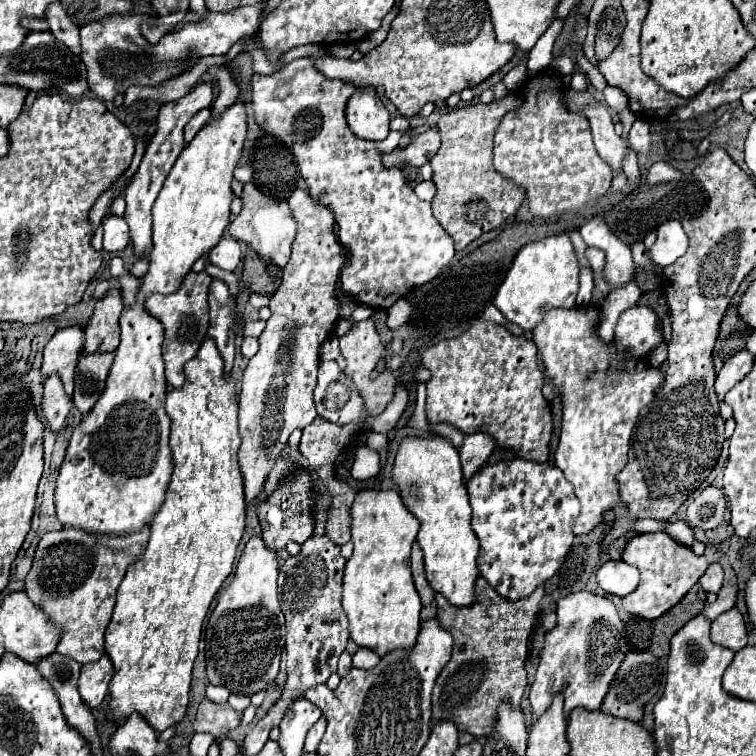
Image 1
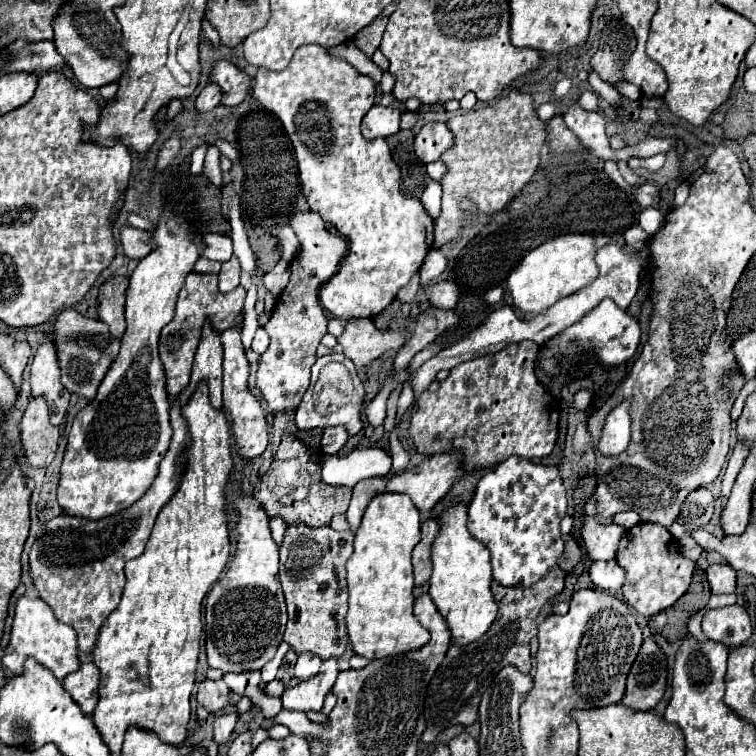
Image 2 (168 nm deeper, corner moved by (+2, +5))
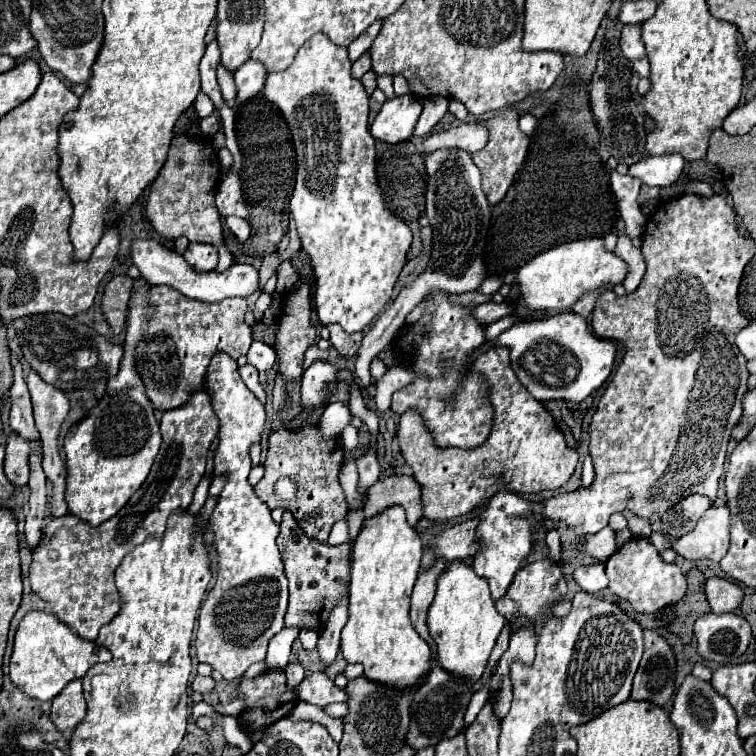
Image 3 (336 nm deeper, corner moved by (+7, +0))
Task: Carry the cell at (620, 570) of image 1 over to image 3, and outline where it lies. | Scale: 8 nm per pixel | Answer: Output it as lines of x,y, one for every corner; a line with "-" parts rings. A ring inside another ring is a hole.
602,563
588,565
588,567
578,567
574,571
574,581
586,593
598,593
598,591
608,587
608,577
606,577
606,571
604,571

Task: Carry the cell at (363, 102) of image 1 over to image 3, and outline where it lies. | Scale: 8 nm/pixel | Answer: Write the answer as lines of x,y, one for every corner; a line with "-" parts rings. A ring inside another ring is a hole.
414,93
388,99
372,123
372,137
386,143
408,141
422,113
422,99

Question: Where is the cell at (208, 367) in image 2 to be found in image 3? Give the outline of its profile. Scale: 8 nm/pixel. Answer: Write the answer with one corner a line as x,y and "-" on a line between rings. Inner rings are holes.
196,391
186,407
164,411
160,419
160,453
156,455
148,479
118,511
118,515
98,527
92,527
74,515
52,519
48,527
44,527
42,543
32,551
30,585
34,593
48,603
50,611
80,637
94,641
100,627
120,613
122,597
114,583
116,567
124,555
144,543
146,537
162,539
166,521
174,511
188,509
194,491
204,477
206,463
198,463
202,463
216,433
218,419
212,411
208,393

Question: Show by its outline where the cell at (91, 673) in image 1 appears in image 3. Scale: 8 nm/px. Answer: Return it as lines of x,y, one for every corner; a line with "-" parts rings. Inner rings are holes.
76,679
56,699
52,699
52,723
60,733
74,729
86,715
86,701
82,683

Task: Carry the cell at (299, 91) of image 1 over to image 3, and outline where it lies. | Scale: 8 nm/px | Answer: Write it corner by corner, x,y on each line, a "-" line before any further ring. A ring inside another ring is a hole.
316,33
300,47
288,69
268,75
264,95
282,111
292,133
296,181
290,195
290,213
296,221
302,249
312,263
318,319
334,321
342,325
344,331
356,333
370,325
392,297
394,283
406,263
412,231
384,207
376,179
374,137
368,131
368,95
362,83
350,75
350,65
346,47
334,45
326,33

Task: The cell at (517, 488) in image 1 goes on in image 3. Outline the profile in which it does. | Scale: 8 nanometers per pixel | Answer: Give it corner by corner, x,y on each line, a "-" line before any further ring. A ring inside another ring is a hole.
500,489
500,495
494,495
490,503
486,503
486,507
482,509
478,527
482,551
474,559
474,571
488,581
494,601
506,595
516,571
520,569
526,555
532,551
532,525
542,523
542,517
538,513
540,503
524,501
518,493
510,493
506,489

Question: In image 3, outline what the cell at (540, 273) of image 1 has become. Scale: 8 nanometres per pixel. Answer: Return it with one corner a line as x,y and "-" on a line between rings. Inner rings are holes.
588,237
570,243
562,243
518,271
518,285
522,289
522,299
528,309
558,309
570,311
572,305
586,293
604,287
608,283
622,283
628,275
628,265
612,251
604,247
604,239

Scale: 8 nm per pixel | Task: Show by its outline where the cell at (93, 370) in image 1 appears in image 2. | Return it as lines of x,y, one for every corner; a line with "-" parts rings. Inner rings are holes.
73,308
57,314
55,328
49,334
49,338
55,340
57,350
59,350
63,386
73,394
79,394
87,400
93,400
107,368
111,366
111,362
115,360
115,354
119,352
119,340
111,338
109,328
105,324
101,324
99,320
85,318

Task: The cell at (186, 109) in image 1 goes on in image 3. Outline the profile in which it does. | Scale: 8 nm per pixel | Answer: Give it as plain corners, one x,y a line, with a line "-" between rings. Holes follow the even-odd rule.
248,59
236,73
234,73
234,81
238,85
238,103
252,99
254,95
258,95
264,89
268,71
266,67
262,67
260,61
252,61

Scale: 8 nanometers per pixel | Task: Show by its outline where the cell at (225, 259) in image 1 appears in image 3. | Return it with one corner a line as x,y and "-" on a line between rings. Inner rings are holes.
190,243
190,247
184,251
182,257
190,267
194,267
196,273
214,271
218,263
218,253
214,251
214,247
202,245
202,243

